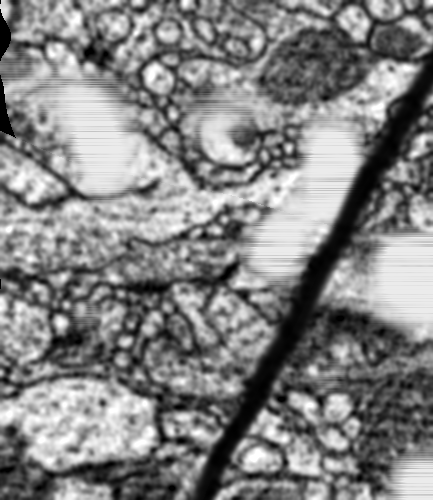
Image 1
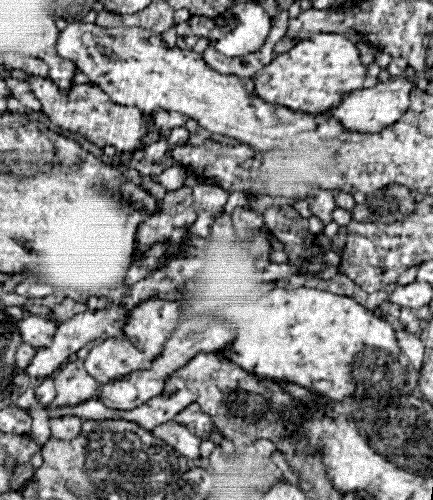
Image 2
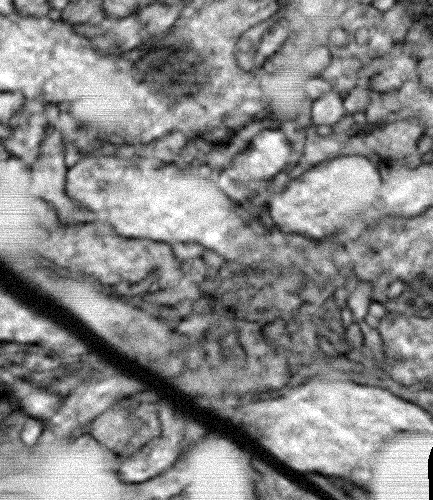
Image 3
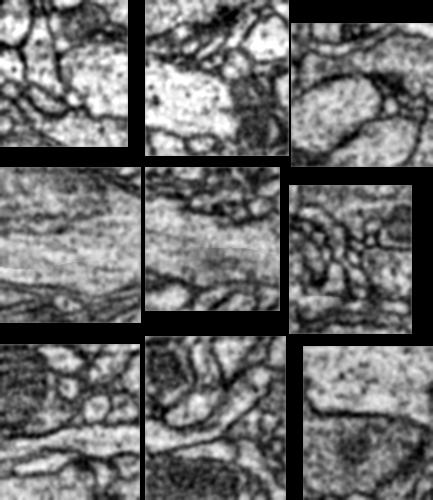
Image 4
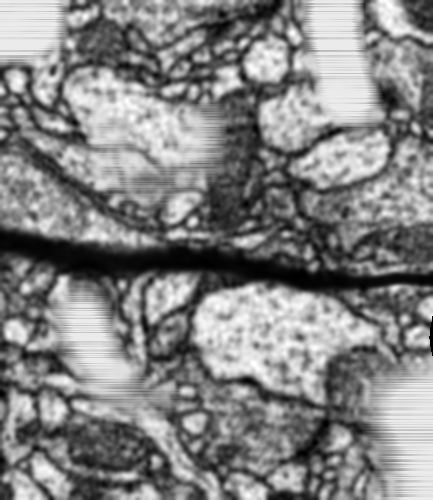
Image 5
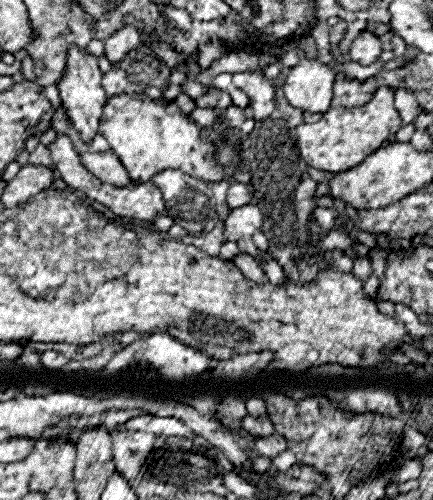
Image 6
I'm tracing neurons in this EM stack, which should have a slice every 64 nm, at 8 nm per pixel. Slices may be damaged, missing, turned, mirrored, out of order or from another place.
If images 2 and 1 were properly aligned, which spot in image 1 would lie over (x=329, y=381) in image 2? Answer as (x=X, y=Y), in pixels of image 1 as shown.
(x=57, y=462)

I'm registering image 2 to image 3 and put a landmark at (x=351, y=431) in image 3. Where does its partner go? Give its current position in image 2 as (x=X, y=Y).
(x=312, y=340)

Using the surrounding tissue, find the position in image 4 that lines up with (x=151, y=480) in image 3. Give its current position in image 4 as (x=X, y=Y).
(x=192, y=426)

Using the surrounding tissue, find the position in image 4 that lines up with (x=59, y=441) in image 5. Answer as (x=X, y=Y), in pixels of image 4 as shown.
(x=151, y=490)

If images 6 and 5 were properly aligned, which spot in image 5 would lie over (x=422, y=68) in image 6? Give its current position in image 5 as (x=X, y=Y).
(x=384, y=53)

